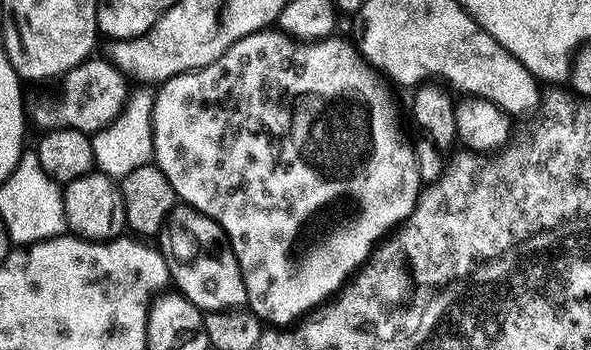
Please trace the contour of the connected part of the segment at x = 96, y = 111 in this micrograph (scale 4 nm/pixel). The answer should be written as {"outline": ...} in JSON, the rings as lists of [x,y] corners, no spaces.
{"outline":[[[89,59],[76,65],[69,73],[65,73],[60,85],[60,101],[44,101],[36,109],[36,121],[48,131],[59,129],[77,129],[89,135],[95,135],[100,130],[105,129],[116,116],[124,109],[124,102],[130,96],[129,82],[123,73],[112,64],[111,60],[96,61],[97,59]]]}

